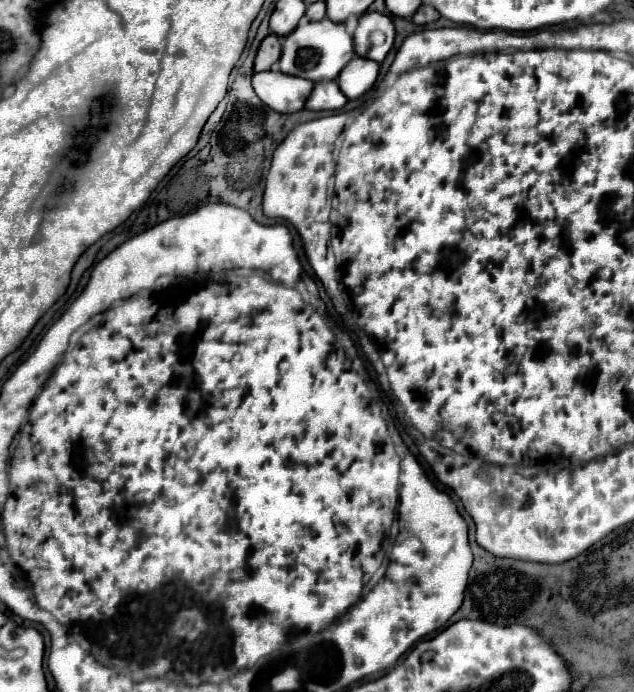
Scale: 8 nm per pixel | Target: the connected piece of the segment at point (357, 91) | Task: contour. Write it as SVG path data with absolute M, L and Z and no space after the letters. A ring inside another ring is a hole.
M357 56L341 70L341 76L337 76L337 84L341 86L345 96L353 100L371 90L371 86L377 80L377 74L379 74L377 62Z

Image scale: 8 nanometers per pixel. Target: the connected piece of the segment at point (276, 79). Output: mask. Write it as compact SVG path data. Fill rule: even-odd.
M269 70L253 74L253 88L263 104L267 104L271 110L291 114L303 110L309 92L313 90L313 82L283 74L279 70Z

